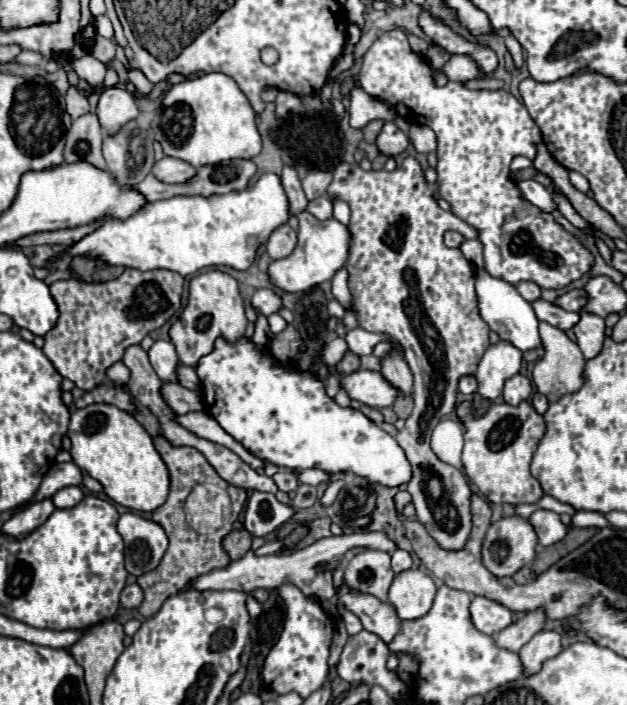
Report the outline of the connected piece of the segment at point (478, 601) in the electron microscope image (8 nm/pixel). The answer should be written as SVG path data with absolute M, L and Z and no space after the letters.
M484 596L472 598L470 616L472 616L472 624L482 634L488 634L488 636L492 636L512 624L512 612L508 608L504 608L502 604L488 600Z

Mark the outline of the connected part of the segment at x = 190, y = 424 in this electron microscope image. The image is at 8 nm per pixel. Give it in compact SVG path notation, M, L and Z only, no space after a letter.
M188 412L184 416L176 414L176 418L178 418L178 422L182 426L186 426L188 430L192 430L200 438L206 438L210 442L222 444L222 446L230 448L232 452L236 452L254 470L260 470L264 466L264 462L260 458L252 458L252 454L236 438L228 436L228 432L224 432L224 428L220 428L220 424L216 424L216 418L214 416L208 416L208 412Z

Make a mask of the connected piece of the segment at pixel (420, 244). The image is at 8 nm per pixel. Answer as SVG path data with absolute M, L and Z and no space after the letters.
M406 158L404 164L402 164L402 168L396 168L394 172L386 172L386 170L378 170L378 172L376 172L376 170L368 170L368 172L366 172L366 170L362 170L358 164L340 162L340 164L334 168L334 180L332 180L332 184L328 186L328 196L330 196L330 198L340 198L340 200L348 202L348 206L350 206L350 210L352 210L350 226L348 226L348 228L350 228L350 234L352 234L352 240L350 240L350 252L348 252L348 260L346 260L346 270L348 270L348 274L350 274L348 284L350 284L350 292L352 292L352 310L354 310L354 314L356 314L356 318L358 318L358 326L364 328L364 330L368 330L368 332L386 332L386 334L390 334L390 338L396 340L396 342L404 348L404 358L406 358L406 362L408 362L408 366L410 366L410 370L412 370L412 374L414 374L414 412L412 412L412 416L406 420L406 426L404 426L400 432L396 432L396 428L394 428L392 424L382 424L382 428L398 440L398 444L402 446L402 450L404 450L406 456L408 456L408 462L412 464L412 474L414 474L414 476L412 476L412 480L408 482L408 492L410 492L412 502L414 502L414 506L416 506L418 522L424 524L426 532L436 540L436 544L440 544L440 548L444 548L444 550L448 550L448 552L458 552L458 550L466 548L468 536L470 536L470 532L472 532L472 510L470 510L470 504L472 504L472 490L470 490L470 486L468 486L468 480L464 478L464 474L462 474L458 468L454 468L454 466L450 466L450 464L444 464L444 462L438 460L438 456L430 450L430 436L432 436L432 430L436 428L436 424L438 424L444 416L448 416L450 412L456 410L456 394L458 394L456 386L458 386L458 380L460 380L462 376L466 376L466 374L474 374L474 372L476 372L476 366L478 366L482 354L490 348L490 342L488 342L488 332L490 332L490 328L488 328L488 324L482 320L480 310L478 310L478 300L476 300L476 290L474 290L474 270L472 270L472 264L462 256L460 250L446 248L446 244L444 244L444 232L446 232L446 230L458 230L464 238L478 238L480 232L476 232L476 228L472 228L470 224L464 224L464 220L460 220L458 216L454 216L452 212L444 212L444 210L438 206L438 202L432 198L432 188L430 188L430 184L426 184L424 174L422 174L422 168L420 168L420 164L418 164L414 158Z

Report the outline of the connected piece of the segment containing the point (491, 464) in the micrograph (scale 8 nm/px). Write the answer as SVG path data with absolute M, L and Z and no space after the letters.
M520 402L518 406L510 404L492 404L490 410L482 418L466 418L464 420L464 452L462 452L462 464L468 474L468 478L476 484L478 492L494 504L536 504L544 492L540 488L540 482L530 476L530 460L532 454L544 436L544 418L534 410L530 402Z

